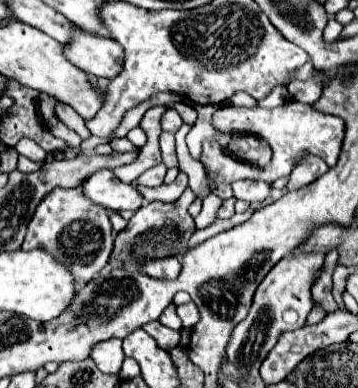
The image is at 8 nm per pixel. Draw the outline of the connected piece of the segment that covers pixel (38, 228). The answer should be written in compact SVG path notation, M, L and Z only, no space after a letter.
M55 188L35 208L35 214L27 226L27 236L21 248L47 250L57 262L63 262L63 266L71 270L71 276L75 278L75 282L83 286L95 274L99 274L101 268L107 264L113 248L113 228L107 218L107 210L83 198L81 190Z

